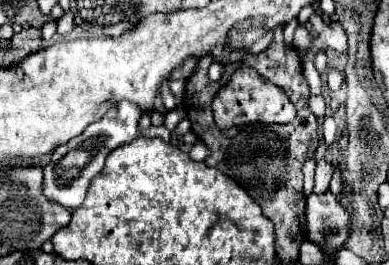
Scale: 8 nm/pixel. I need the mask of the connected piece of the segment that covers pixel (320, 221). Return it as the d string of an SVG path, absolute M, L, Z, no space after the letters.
M330 191L322 195L312 193L308 197L306 227L308 227L308 239L312 239L314 243L318 243L322 239L320 233L326 231L336 231L336 237L330 237L328 241L330 245L340 245L352 233L348 209Z

